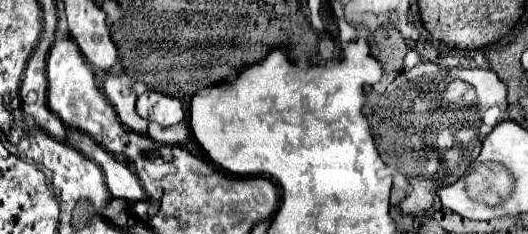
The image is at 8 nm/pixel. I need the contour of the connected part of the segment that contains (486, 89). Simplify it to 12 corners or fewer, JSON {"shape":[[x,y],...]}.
{"shape":[[454,67],[452,77],[476,89],[476,109],[504,113],[506,85],[492,69]]}

